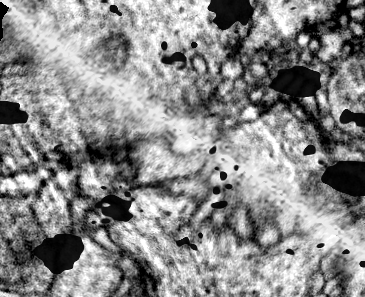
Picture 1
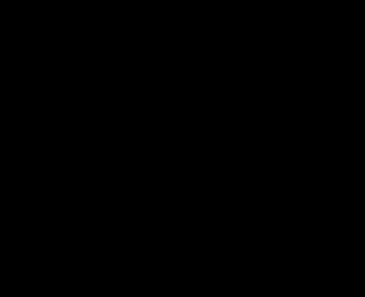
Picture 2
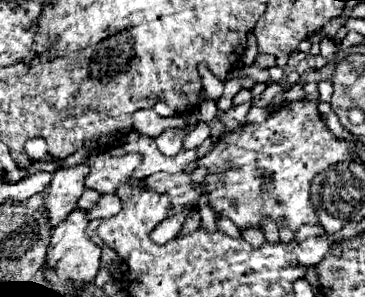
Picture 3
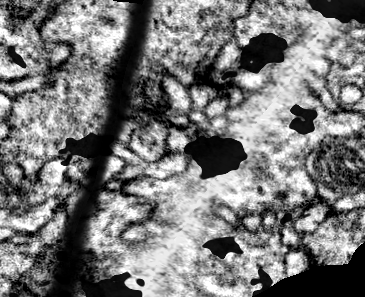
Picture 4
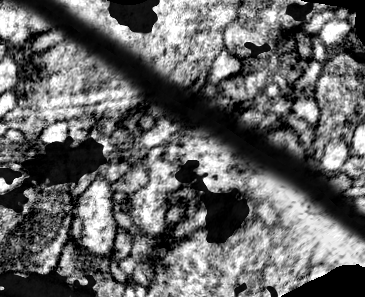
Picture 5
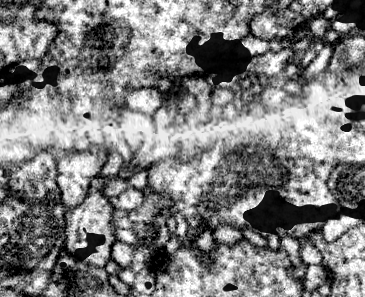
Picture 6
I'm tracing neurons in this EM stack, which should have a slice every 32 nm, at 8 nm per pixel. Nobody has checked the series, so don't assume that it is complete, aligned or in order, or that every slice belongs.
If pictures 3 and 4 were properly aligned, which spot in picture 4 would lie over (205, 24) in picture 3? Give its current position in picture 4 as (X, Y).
(171, 27)

